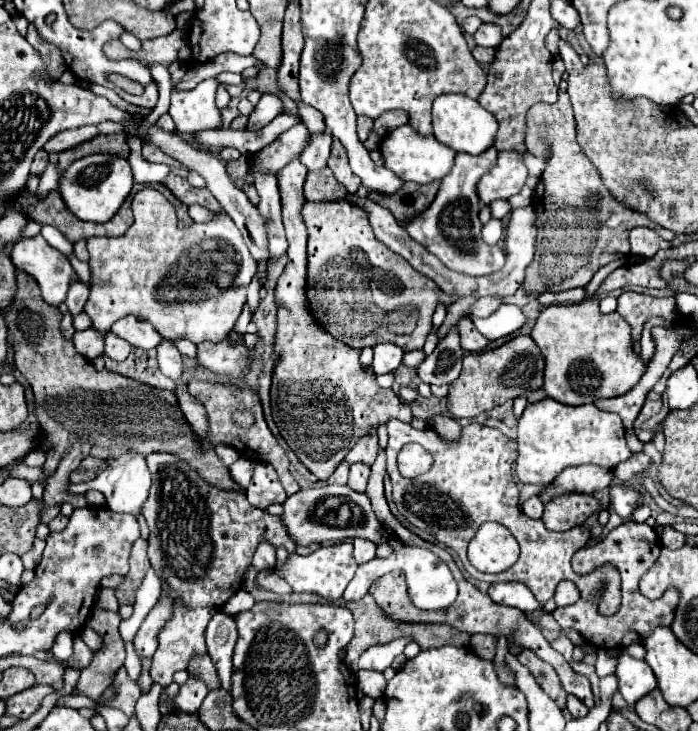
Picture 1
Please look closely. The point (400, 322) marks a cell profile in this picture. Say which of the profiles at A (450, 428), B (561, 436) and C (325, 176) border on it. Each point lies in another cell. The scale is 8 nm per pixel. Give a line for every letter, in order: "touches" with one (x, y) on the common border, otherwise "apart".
A: apart
B: apart
C: touches (322, 201)

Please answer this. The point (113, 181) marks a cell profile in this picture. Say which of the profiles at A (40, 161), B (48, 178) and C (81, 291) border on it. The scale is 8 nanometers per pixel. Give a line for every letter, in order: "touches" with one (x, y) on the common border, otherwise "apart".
A: apart
B: touches (58, 180)
C: apart

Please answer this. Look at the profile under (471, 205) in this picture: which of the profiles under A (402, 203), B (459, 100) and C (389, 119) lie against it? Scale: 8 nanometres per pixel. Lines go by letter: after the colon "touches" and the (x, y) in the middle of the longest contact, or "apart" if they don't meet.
A: touches (425, 207)
B: touches (474, 154)
C: apart

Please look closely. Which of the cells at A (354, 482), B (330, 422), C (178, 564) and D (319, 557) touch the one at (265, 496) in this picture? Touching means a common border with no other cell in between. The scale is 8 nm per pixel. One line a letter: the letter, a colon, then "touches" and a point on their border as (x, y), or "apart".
A: apart
B: apart
C: touches (252, 504)
D: apart

